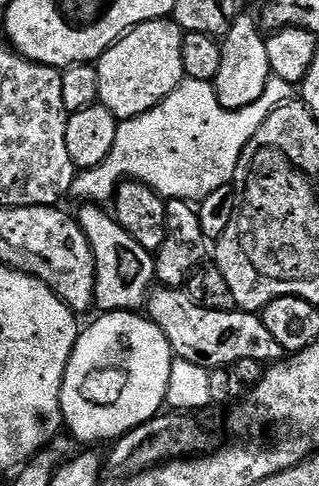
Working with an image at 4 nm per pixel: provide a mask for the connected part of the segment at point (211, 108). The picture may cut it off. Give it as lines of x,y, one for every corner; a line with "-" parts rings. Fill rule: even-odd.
270,77
267,88
263,88
263,96
238,110
224,110
213,91
213,83
186,78
155,108
143,112
134,118
126,118
117,127
115,144
111,144
111,152
107,152
107,160
103,160
93,170
80,171
74,177
72,197
82,198
85,204
105,204
117,193
122,182
141,182
149,186
162,198
181,198
190,204
204,200
219,188
229,186
233,181
233,173
237,170
241,147
246,146
255,136
257,129
267,120
267,116
277,106
290,101
294,97
294,83
282,78

